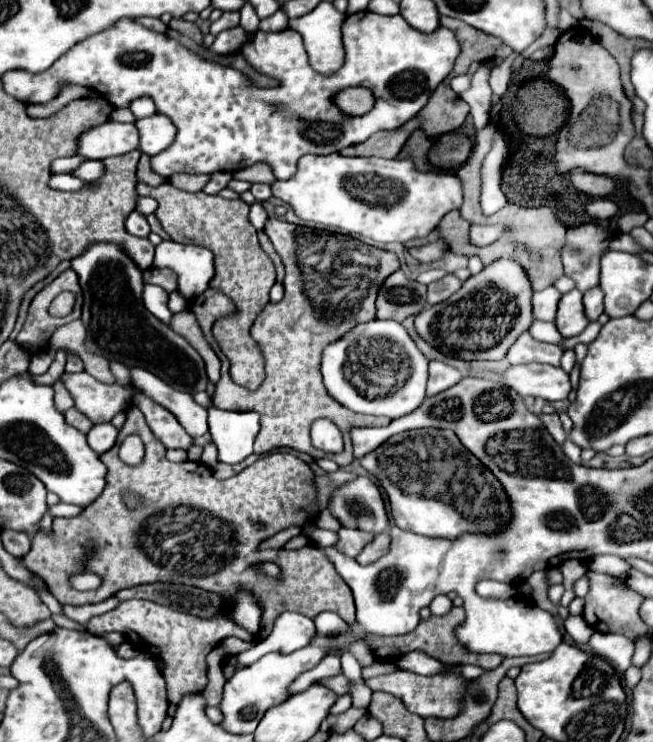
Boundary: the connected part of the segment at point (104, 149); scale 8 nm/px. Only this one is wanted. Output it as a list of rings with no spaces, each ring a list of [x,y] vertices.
[[[107,121],[81,135],[79,155],[87,159],[105,159],[111,155],[129,153],[139,147],[139,131],[135,123]]]

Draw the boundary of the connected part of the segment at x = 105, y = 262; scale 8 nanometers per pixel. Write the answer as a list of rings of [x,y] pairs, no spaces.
[[[91,243],[79,257],[71,259],[71,267],[79,277],[79,285],[83,289],[83,325],[87,329],[87,339],[85,347],[93,353],[99,353],[101,357],[109,361],[119,361],[127,367],[143,367],[157,377],[161,377],[167,385],[171,385],[177,391],[195,395],[199,391],[207,389],[207,375],[205,375],[205,363],[201,355],[169,325],[163,321],[155,319],[147,309],[143,307],[141,301],[141,291],[143,291],[143,273],[137,267],[137,263],[125,253],[125,249],[117,243]]]

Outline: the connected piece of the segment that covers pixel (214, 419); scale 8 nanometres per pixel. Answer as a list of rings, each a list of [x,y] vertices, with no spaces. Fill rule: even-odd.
[[[211,407],[209,409],[209,431],[211,437],[219,449],[219,461],[221,463],[241,463],[247,455],[253,453],[253,441],[259,433],[259,415],[253,411],[237,413],[237,411],[221,411]]]

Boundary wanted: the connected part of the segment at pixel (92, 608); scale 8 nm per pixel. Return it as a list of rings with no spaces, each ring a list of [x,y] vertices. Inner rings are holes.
[[[107,599],[107,601],[101,601],[101,603],[95,603],[95,605],[81,605],[81,607],[75,607],[75,605],[65,605],[63,611],[69,619],[81,623],[81,625],[87,625],[87,621],[95,615],[101,615],[105,611],[111,611],[115,605],[119,604],[119,599]]]

